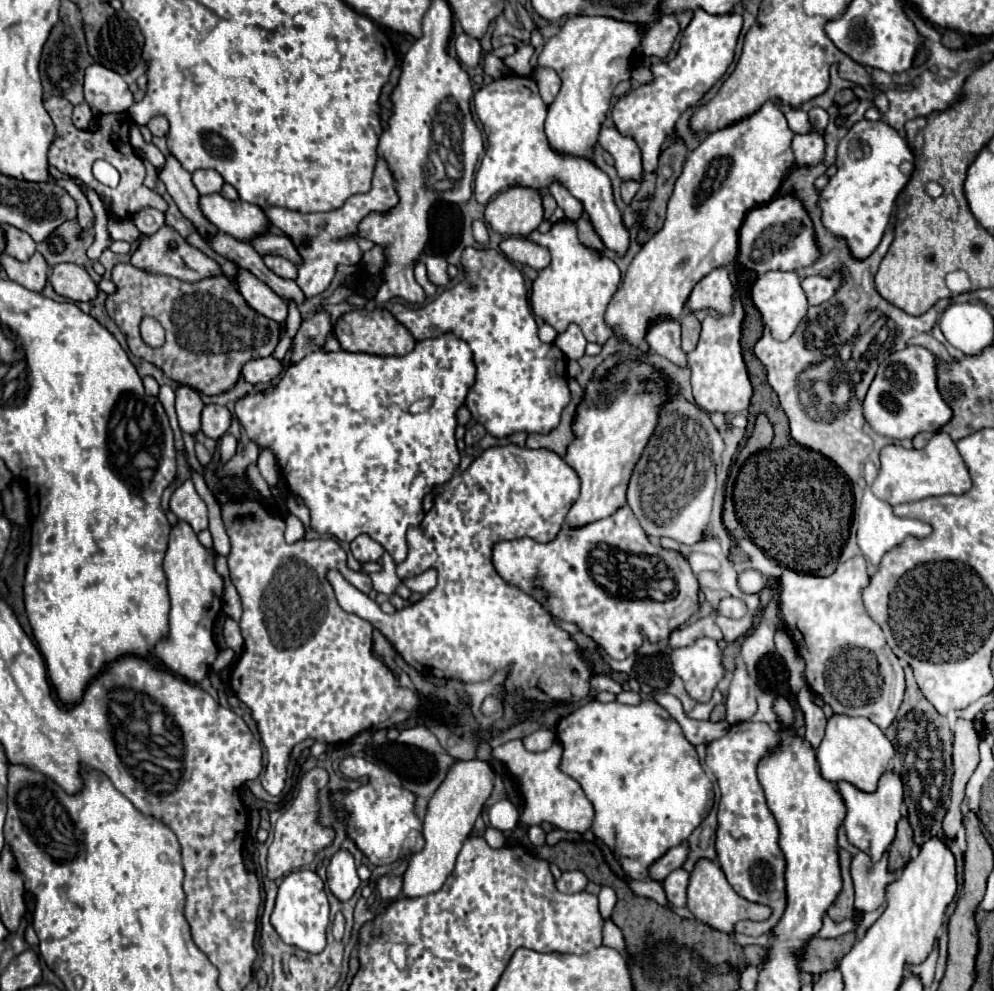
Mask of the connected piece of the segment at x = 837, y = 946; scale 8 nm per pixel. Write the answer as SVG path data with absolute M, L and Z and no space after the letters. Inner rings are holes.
M848 933L838 939L820 939L814 937L808 941L804 953L800 955L800 971L820 975L822 971L836 969L840 959L852 949L856 935Z

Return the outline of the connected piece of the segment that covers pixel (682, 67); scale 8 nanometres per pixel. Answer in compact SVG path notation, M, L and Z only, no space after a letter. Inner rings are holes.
M698 7L694 11L690 25L682 31L678 55L668 63L652 65L654 83L632 89L630 93L622 95L614 105L612 119L616 123L616 129L622 131L624 135L634 137L640 145L644 174L656 173L662 145L666 137L674 131L674 125L680 119L680 115L688 107L696 105L704 97L704 93L726 73L728 65L734 59L740 29L742 29L740 13L732 11L724 15L708 15Z

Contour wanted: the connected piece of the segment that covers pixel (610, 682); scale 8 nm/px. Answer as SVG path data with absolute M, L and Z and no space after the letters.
M594 675L590 679L590 697L596 697L600 691L610 691L610 693L620 693L622 687L620 683L616 683L614 679L610 677L600 677L600 675Z

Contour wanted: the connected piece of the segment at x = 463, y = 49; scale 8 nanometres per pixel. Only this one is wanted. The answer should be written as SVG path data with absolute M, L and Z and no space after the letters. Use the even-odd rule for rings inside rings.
M462 33L456 37L456 53L458 53L458 59L466 65L466 67L476 67L478 61L480 61L480 55L482 55L482 49L480 49L480 41Z

